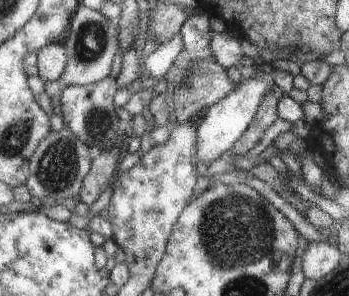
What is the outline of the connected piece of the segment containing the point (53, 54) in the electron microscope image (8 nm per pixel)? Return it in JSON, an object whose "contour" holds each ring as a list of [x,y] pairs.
{"contour":[[[63,40],[48,44],[37,53],[39,76],[44,82],[59,82],[69,64],[69,54]]]}

